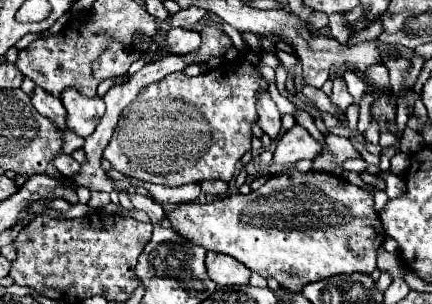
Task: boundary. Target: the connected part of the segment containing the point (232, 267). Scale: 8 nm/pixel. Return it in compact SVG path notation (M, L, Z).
M208 252L206 268L208 268L208 276L214 282L218 282L220 288L246 286L252 274L244 264L238 264L232 256L222 256L218 252Z

